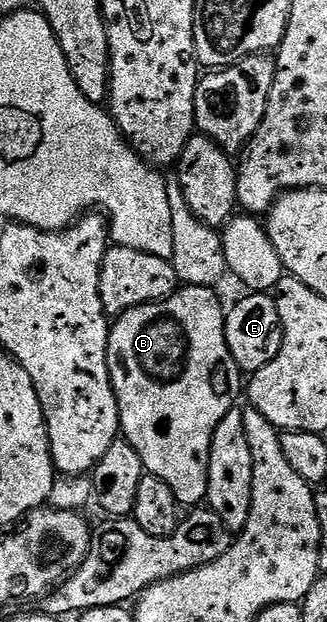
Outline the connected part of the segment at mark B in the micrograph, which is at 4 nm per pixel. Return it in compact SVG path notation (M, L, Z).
M183 285L176 289L172 295L166 295L164 299L154 299L152 303L137 305L118 315L110 324L111 332L107 342L107 368L111 374L113 393L117 397L117 405L119 406L119 430L122 438L126 439L129 445L133 445L133 449L137 449L137 457L141 457L144 472L165 481L165 485L169 485L169 489L173 489L173 497L176 501L187 509L198 508L207 498L209 457L213 445L213 433L217 429L217 425L221 425L221 417L225 417L225 413L236 410L238 403L235 402L241 399L245 391L244 372L239 370L237 361L233 361L233 353L229 353L229 345L225 337L225 329L227 328L225 306L223 307L222 301L215 294L217 291L213 287Z

